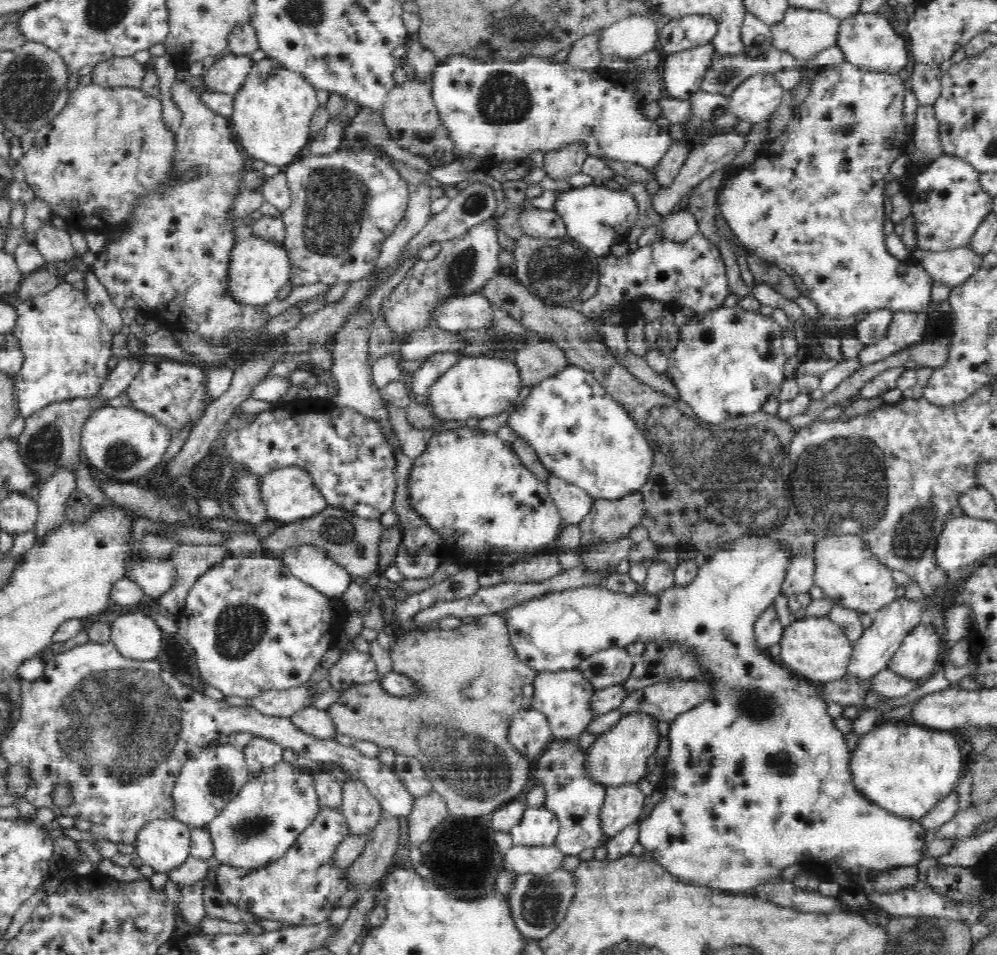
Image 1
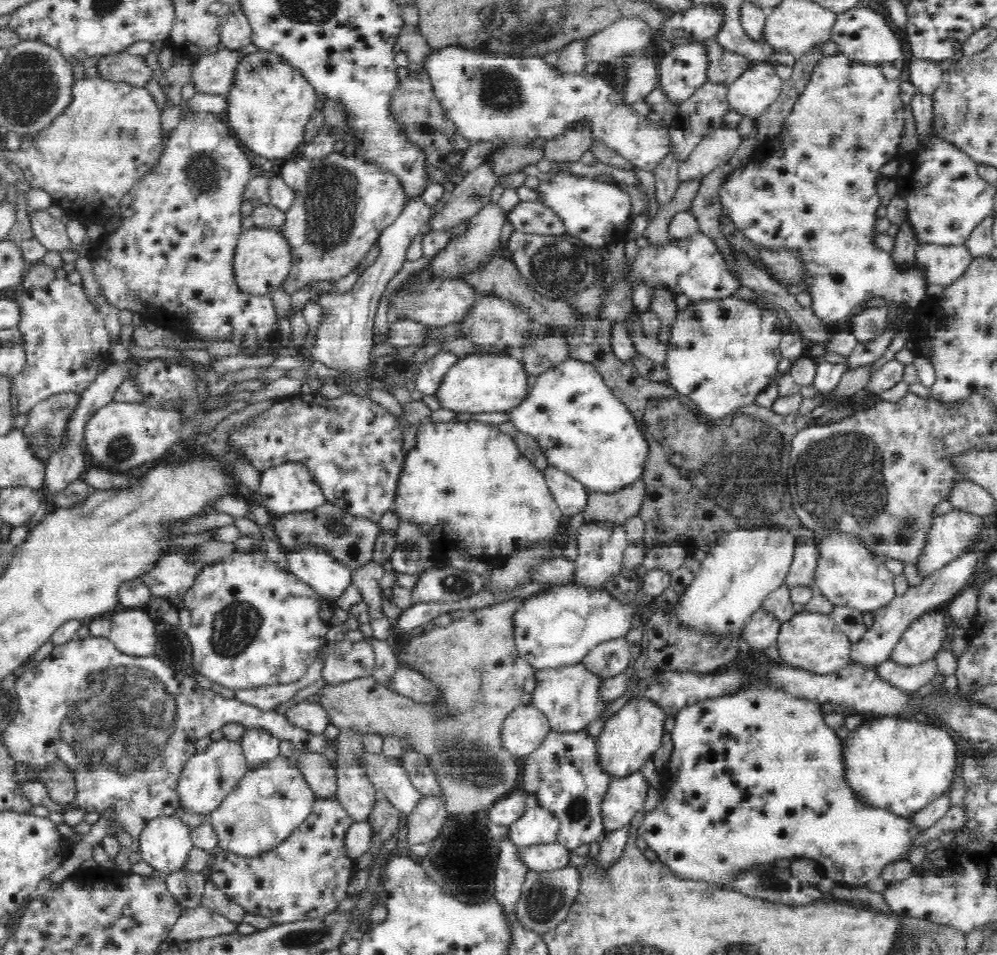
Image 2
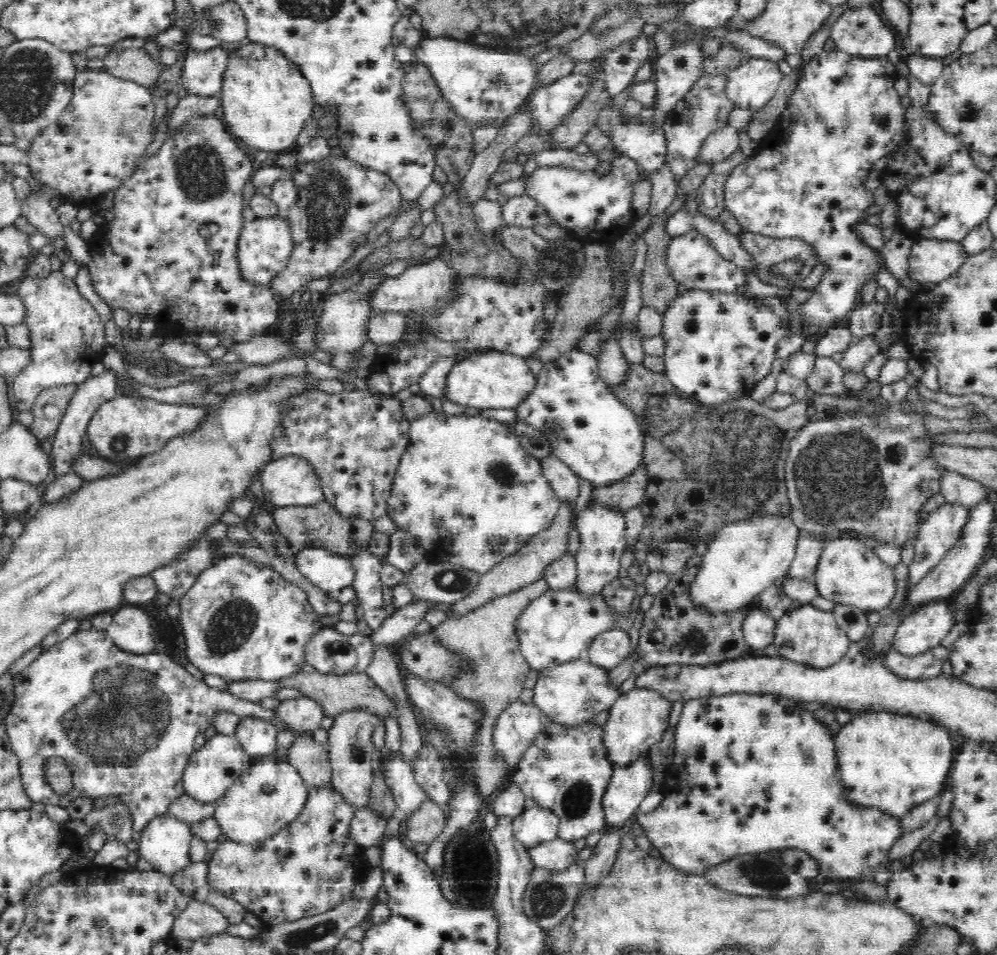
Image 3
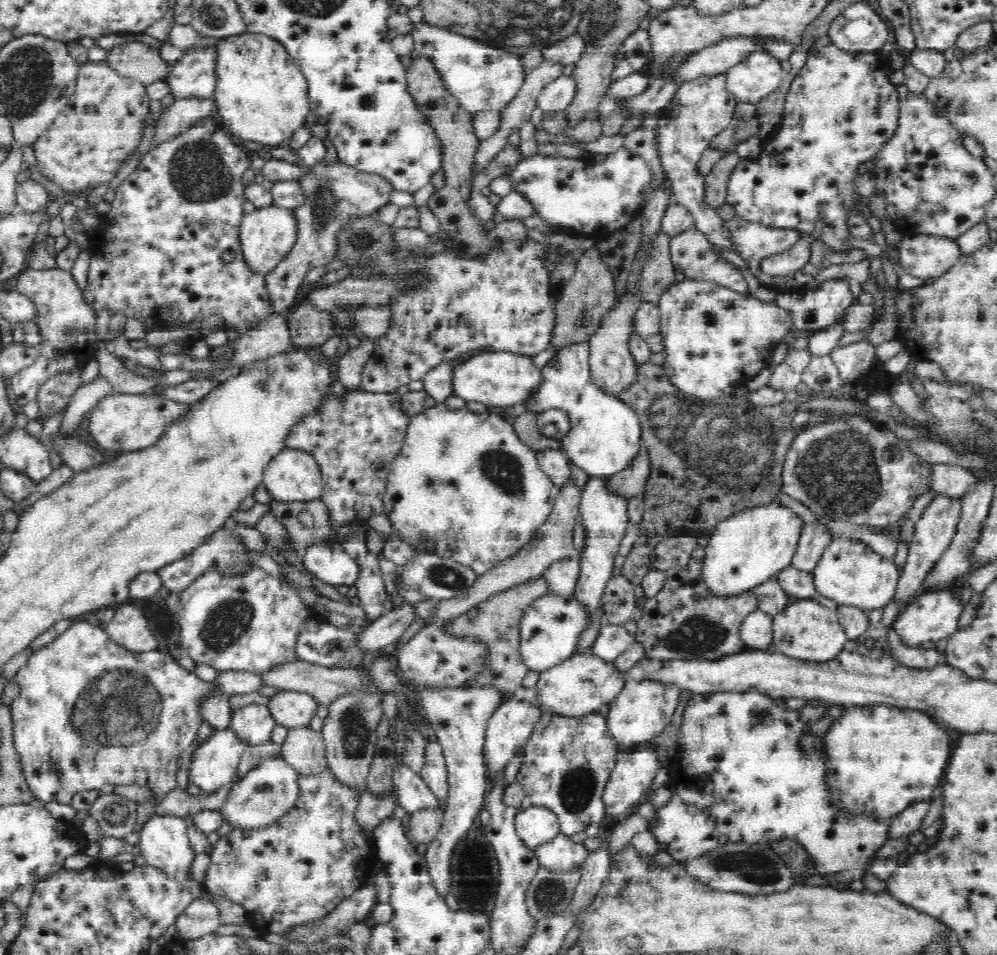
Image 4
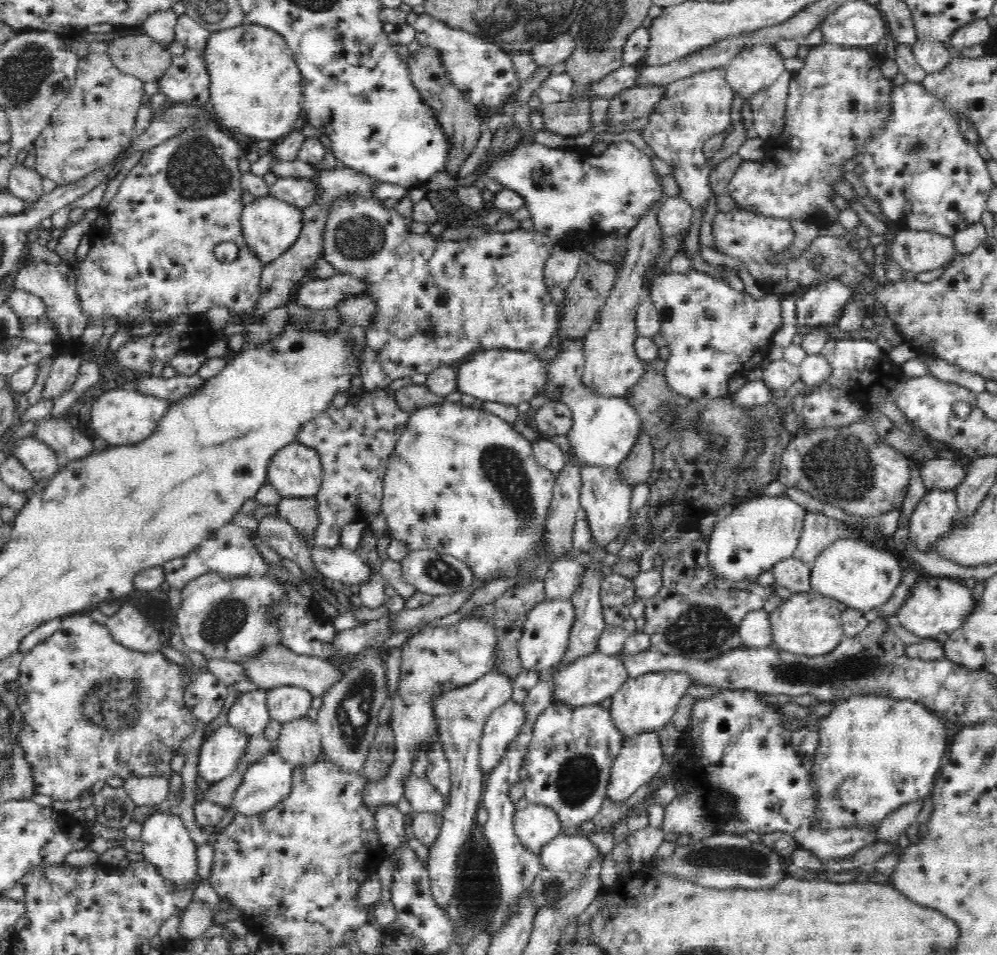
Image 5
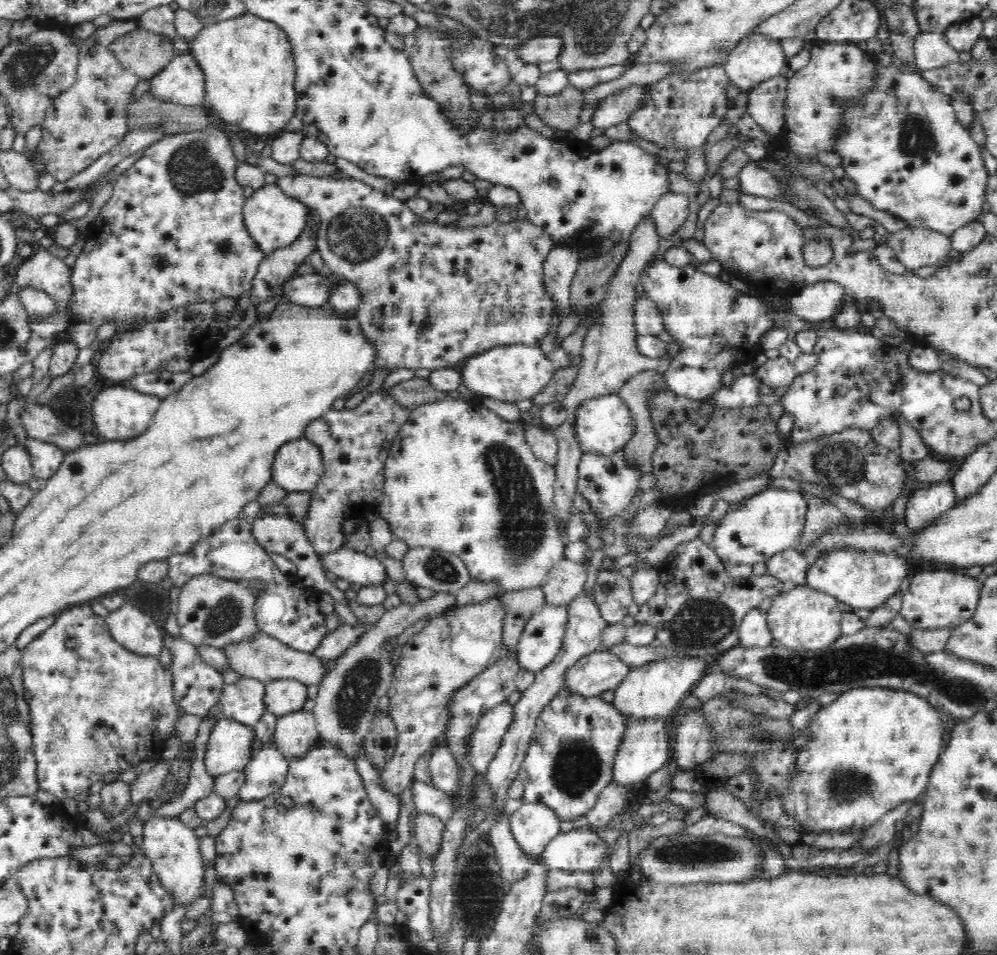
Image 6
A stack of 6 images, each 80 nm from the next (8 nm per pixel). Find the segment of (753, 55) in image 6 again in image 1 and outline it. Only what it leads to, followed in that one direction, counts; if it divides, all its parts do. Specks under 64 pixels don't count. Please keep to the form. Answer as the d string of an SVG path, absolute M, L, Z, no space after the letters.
M757 74L740 84L729 98L728 111L737 120L758 124L769 120L785 100L785 90L771 74Z

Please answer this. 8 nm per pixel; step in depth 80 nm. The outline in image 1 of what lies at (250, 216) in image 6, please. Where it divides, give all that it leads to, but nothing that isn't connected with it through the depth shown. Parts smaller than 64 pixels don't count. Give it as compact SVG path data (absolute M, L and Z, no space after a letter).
M250 236L238 243L230 254L224 298L234 301L234 304L242 306L242 309L262 310L270 302L276 301L280 290L290 282L290 269L284 248L267 245L266 242Z

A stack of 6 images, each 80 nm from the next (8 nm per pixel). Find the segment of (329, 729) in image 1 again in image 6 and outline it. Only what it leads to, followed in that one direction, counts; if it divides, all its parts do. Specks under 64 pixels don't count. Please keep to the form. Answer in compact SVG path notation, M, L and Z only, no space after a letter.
M277 680L265 686L265 703L268 713L282 718L302 711L308 700L308 687L298 681Z

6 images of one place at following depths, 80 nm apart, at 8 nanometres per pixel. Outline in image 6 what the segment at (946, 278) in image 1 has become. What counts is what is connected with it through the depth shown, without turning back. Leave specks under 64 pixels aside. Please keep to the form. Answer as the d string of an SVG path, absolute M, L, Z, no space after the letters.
M908 226L887 234L887 246L895 252L908 273L926 266L936 266L954 253L951 237L934 230Z

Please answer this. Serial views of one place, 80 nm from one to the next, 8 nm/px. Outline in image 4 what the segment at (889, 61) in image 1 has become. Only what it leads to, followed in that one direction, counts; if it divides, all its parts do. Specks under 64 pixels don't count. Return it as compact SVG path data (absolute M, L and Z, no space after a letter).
M860 2L844 9L832 21L827 36L846 53L874 54L884 48L888 28L876 10Z

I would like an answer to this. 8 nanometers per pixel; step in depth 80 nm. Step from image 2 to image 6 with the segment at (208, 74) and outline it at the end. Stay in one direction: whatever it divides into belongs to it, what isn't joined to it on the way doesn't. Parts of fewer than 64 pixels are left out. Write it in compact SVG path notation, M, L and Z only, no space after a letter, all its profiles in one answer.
M192 50L180 52L160 74L151 78L151 93L185 107L204 107L206 77Z

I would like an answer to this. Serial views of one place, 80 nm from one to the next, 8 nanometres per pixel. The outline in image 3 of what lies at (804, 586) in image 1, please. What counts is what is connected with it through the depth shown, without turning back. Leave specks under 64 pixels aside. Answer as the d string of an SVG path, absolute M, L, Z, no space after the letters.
M804 531L800 532L787 578L792 580L812 580L816 572L825 539L815 537Z

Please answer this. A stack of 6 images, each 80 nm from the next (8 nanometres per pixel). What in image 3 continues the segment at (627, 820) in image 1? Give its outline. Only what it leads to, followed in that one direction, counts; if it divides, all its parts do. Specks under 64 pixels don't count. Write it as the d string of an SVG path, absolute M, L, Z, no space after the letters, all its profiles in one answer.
M649 761L628 770L613 770L602 802L607 830L620 828L639 812L640 803L652 788L653 772Z

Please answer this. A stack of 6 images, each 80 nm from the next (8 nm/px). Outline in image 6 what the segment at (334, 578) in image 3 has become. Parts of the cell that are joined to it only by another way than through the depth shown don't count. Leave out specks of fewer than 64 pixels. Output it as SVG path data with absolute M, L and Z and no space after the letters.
M342 546L338 550L319 552L318 559L324 571L362 587L381 584L387 580L385 569L377 558L369 557L353 548Z

